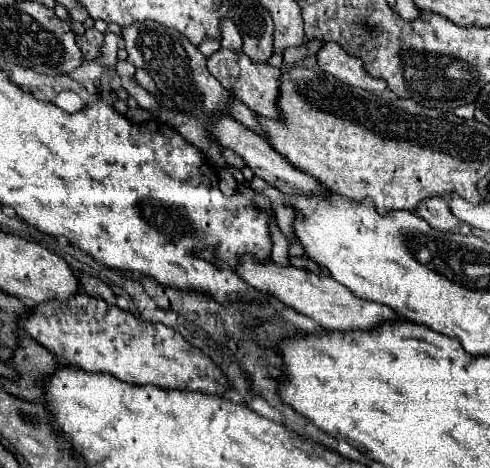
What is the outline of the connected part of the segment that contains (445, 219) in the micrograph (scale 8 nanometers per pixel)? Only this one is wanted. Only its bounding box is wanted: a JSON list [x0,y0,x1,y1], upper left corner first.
[415,197,459,231]

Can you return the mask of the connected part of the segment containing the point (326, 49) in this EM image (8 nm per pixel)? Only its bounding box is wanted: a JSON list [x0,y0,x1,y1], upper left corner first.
[317,43,387,93]

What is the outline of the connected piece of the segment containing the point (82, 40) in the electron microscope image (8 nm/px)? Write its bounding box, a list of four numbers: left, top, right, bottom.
[77,27,103,61]

